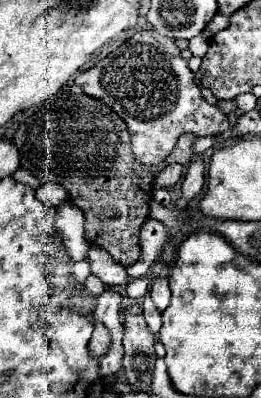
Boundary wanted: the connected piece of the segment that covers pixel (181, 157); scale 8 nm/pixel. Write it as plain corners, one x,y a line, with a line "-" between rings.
187,133
179,139
177,147
173,149
173,153
167,157
167,163
179,163
179,165
187,165
191,155
193,155
193,145
199,137
195,137
195,133

